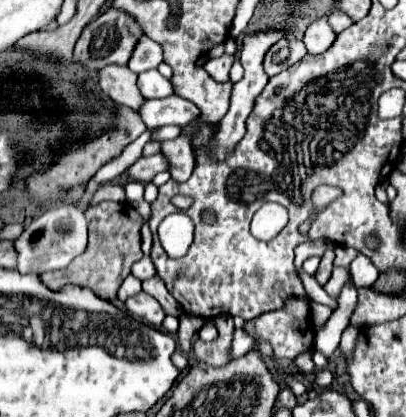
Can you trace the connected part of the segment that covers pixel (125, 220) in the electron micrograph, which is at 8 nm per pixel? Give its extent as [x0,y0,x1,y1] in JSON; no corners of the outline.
[39,201,143,301]

